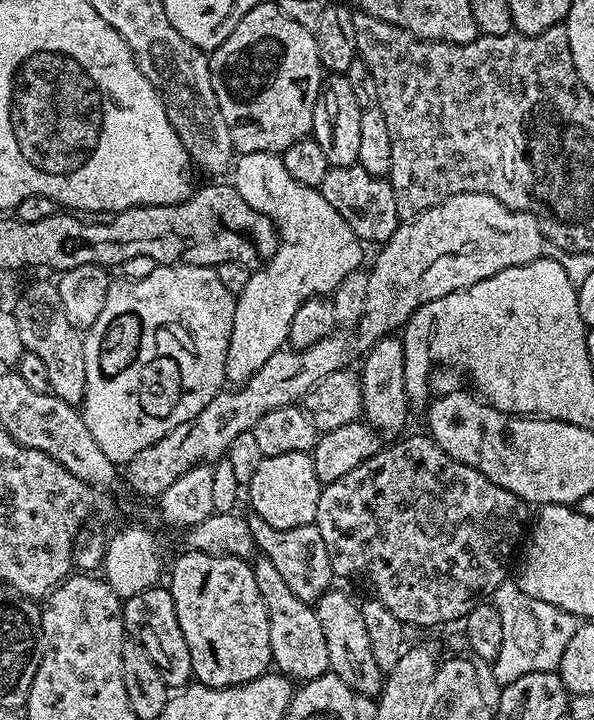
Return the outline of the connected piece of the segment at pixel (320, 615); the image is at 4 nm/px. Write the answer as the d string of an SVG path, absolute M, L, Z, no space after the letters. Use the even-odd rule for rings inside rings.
M329 590L322 593L314 605L316 617L322 625L322 635L326 638L326 650L330 653L328 667L338 678L342 678L342 682L346 682L346 686L350 686L353 694L379 697L380 691L384 688L386 674L378 666L378 662L374 662L374 650L370 650L370 638L366 635L366 621L362 619L360 604L357 601L352 601L346 593L336 591Z

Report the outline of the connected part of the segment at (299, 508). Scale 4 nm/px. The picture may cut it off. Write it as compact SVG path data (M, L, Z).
M309 453L274 454L265 456L254 478L250 478L246 486L246 500L248 496L252 503L251 511L270 522L270 526L290 530L294 526L315 524L321 487L318 474L314 474L314 462Z

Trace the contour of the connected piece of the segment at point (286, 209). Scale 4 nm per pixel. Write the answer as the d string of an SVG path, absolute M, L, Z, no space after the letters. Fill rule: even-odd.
M245 152L235 161L234 183L238 194L254 206L262 214L271 218L276 226L280 238L280 247L272 255L267 264L253 271L250 282L246 282L246 290L242 290L236 302L232 329L230 330L230 342L226 360L240 360L240 368L252 368L256 372L256 364L264 364L270 354L280 351L288 344L288 331L290 330L290 318L294 318L294 310L302 306L312 296L327 297L336 291L349 276L357 271L360 264L360 248L362 241L356 237L354 230L346 226L342 214L322 198L319 188L302 186L300 182L294 182L290 173L286 171L283 159L275 152Z

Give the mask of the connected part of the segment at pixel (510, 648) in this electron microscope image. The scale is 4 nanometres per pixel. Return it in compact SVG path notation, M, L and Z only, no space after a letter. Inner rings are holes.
M505 582L496 587L494 603L498 614L502 614L504 631L504 649L498 654L495 667L505 668L508 680L517 680L522 674L559 669L562 654L576 633L578 617L558 606L550 606L550 602L530 598L516 582Z

